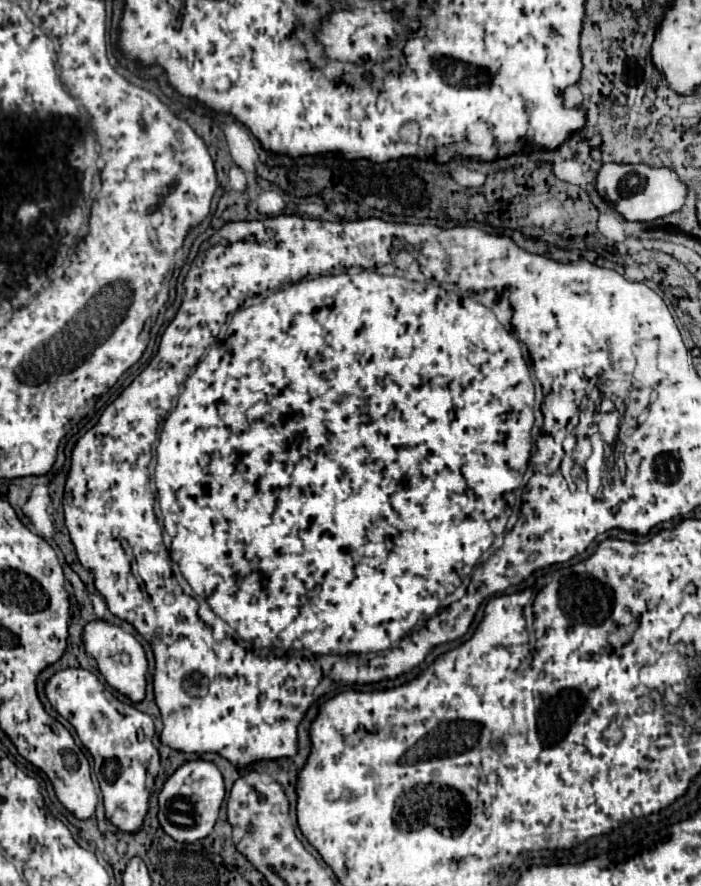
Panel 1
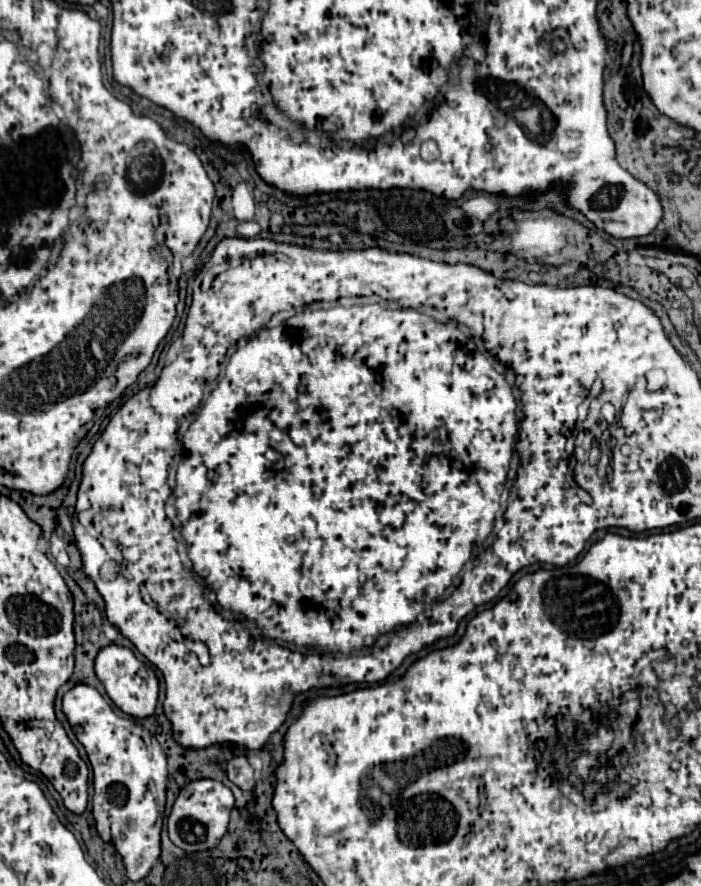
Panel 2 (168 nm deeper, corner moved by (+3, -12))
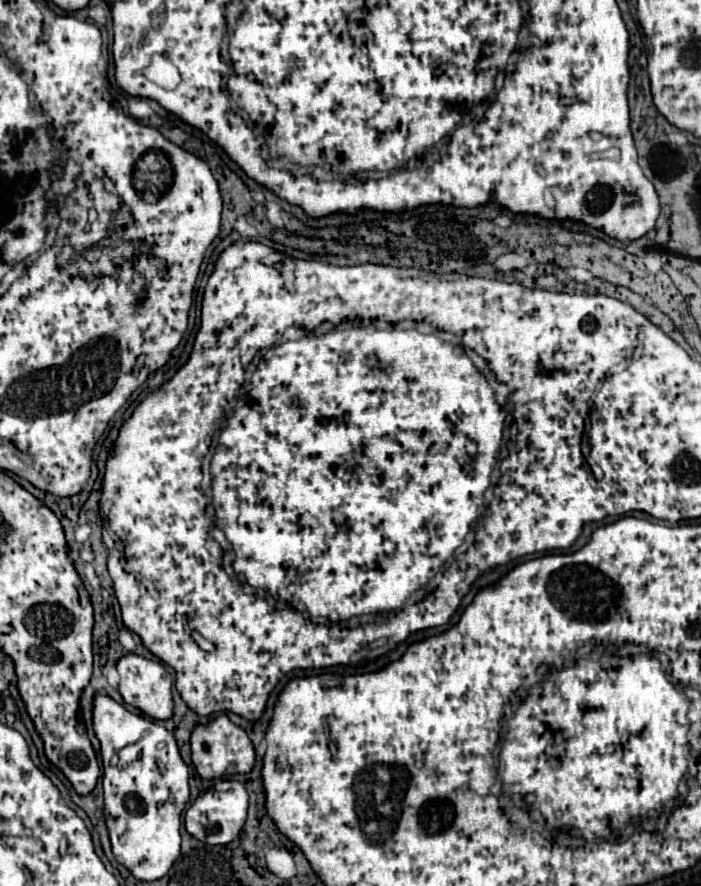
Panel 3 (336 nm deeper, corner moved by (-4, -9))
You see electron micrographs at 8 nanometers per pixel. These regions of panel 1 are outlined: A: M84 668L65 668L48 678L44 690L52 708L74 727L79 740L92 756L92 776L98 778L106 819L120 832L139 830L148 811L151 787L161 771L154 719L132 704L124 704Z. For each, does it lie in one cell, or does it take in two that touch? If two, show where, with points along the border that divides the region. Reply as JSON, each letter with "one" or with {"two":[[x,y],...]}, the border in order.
{"A":"one"}

